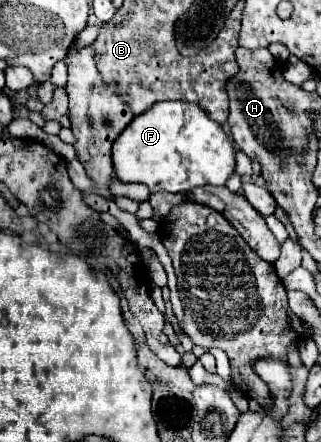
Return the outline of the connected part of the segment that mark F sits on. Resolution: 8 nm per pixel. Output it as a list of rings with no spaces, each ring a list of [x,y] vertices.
[[[162,101],[150,111],[136,115],[130,125],[114,141],[114,173],[122,183],[144,183],[150,193],[182,193],[192,191],[202,185],[226,185],[228,177],[234,173],[234,141],[228,137],[226,129],[212,121],[196,103],[186,101]]]

